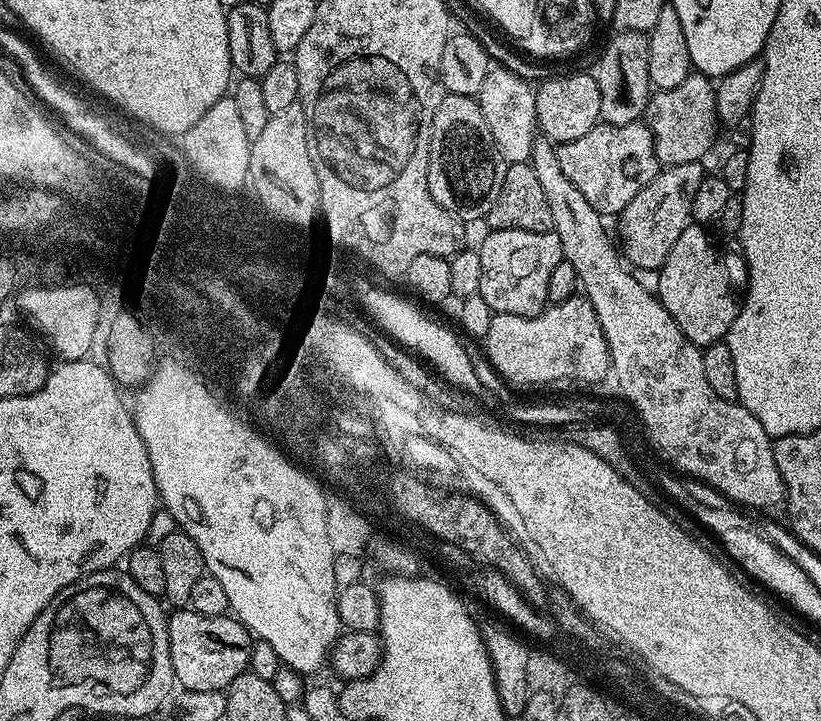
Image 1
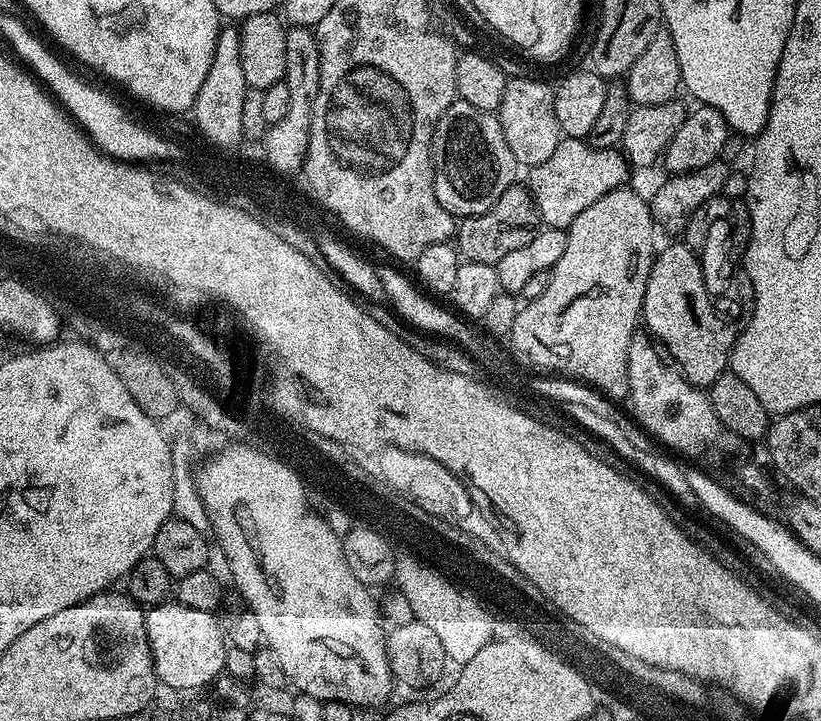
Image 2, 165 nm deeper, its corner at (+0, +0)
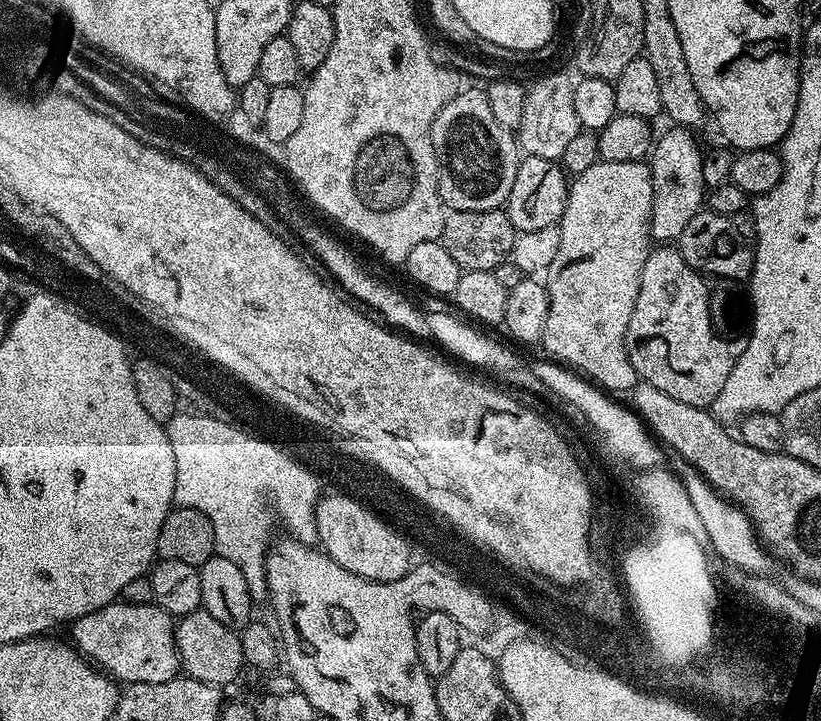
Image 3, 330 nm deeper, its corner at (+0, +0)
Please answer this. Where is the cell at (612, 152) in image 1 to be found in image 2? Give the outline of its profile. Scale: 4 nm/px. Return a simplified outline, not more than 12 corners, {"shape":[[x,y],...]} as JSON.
{"shape":[[564,138],[531,165],[541,221],[567,230],[629,183],[623,151]]}

